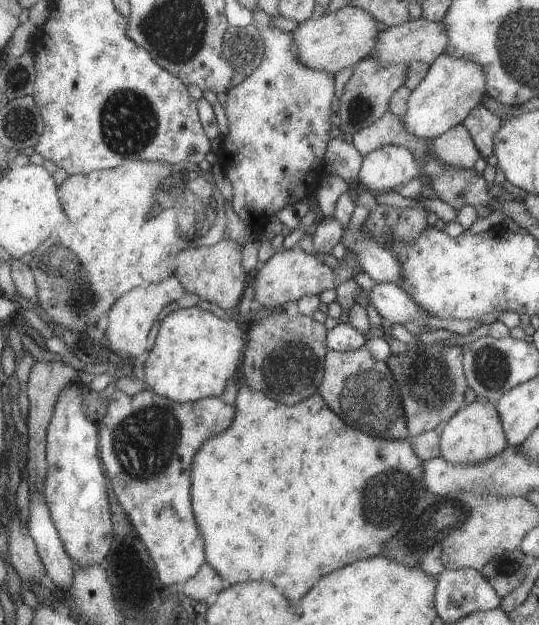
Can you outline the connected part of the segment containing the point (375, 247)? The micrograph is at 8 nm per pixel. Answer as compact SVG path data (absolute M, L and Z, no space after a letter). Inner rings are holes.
M361 226L341 236L341 241L345 244L344 248L355 254L352 261L360 272L367 274L376 283L385 282L402 287L401 264L372 236L368 237Z

